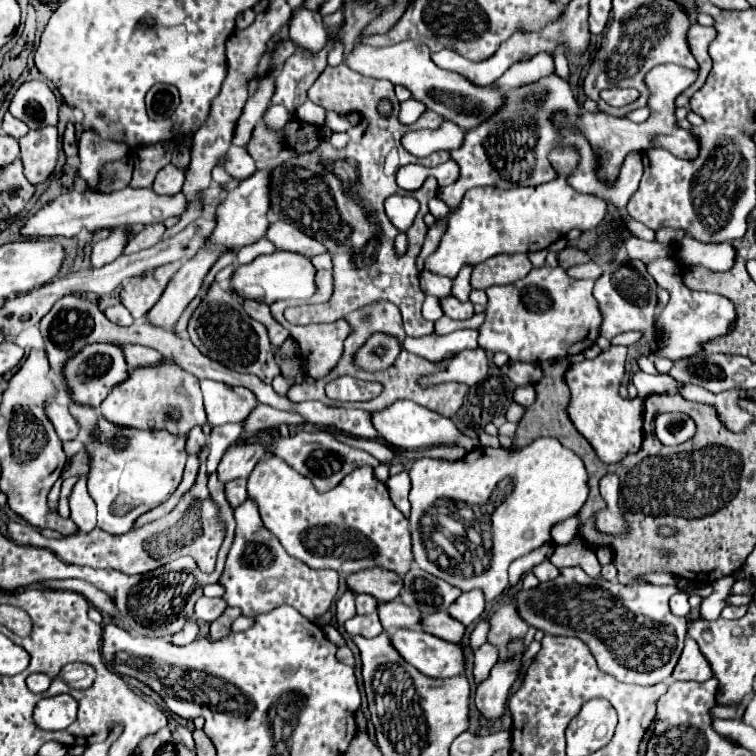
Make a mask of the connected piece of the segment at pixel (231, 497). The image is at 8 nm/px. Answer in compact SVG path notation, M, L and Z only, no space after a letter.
M242 478L242 480L230 480L226 484L226 498L232 504L232 508L236 508L238 504L242 504L246 496L248 496L248 492L246 492L246 478Z

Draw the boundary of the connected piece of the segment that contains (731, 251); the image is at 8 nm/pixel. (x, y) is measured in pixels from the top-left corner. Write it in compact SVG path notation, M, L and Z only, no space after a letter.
M685 235L680 241L681 250L677 252L677 261L684 266L701 266L712 272L726 272L734 266L736 248L730 242L722 244L702 244Z

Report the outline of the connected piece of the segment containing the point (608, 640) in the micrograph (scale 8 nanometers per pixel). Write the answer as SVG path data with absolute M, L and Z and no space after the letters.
M564 568L562 574L552 582L542 582L534 590L520 590L514 604L520 610L524 620L554 636L576 636L584 640L594 658L598 660L598 668L606 674L612 674L620 682L630 682L638 686L652 686L670 678L686 640L686 618L678 618L670 612L669 599L678 592L676 586L656 584L634 584L634 586L614 586L602 578L590 578L582 568Z

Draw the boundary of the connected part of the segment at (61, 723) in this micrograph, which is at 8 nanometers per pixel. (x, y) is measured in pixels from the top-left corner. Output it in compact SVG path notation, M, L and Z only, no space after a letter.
M68 694L42 698L34 708L34 722L42 730L64 730L76 720L76 700Z

